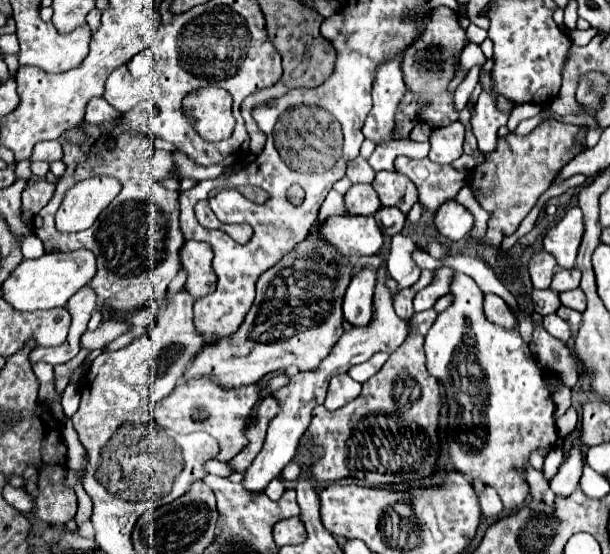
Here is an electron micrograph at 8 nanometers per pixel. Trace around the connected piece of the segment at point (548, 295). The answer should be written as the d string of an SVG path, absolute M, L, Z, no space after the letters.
M546 288L546 290L532 290L530 300L532 300L532 310L538 312L540 316L554 314L554 312L560 308L558 292L554 292L552 288Z

